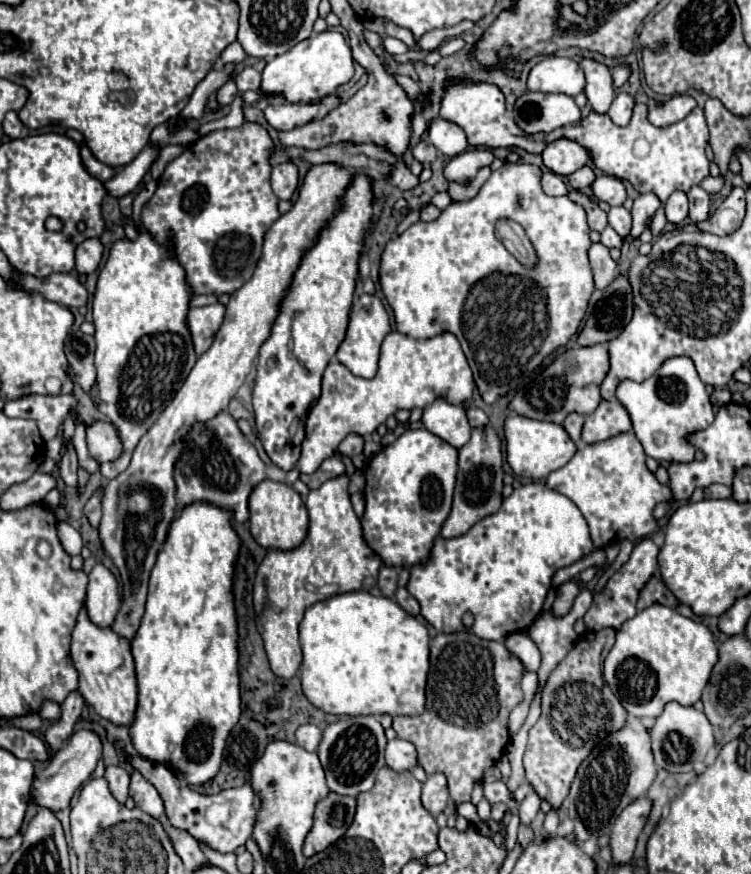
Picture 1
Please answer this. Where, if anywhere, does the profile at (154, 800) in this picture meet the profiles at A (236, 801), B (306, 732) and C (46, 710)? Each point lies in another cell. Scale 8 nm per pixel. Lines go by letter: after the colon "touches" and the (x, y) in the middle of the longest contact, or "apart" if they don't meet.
A: touches (155, 788)
B: apart
C: apart

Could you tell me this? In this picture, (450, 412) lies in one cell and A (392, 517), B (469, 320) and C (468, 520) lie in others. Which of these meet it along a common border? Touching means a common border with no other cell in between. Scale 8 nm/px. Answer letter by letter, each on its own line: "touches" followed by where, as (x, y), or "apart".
A: touches (440, 437)
B: apart
C: touches (468, 440)

